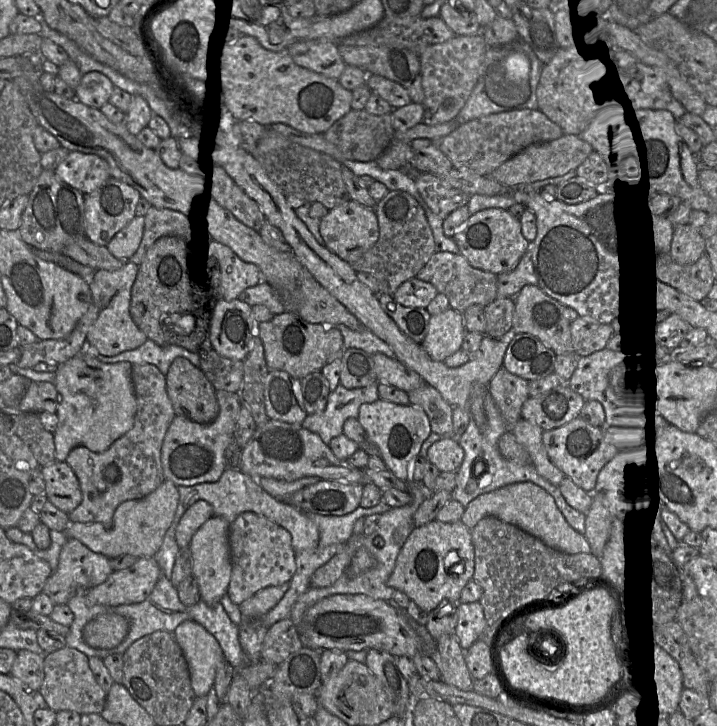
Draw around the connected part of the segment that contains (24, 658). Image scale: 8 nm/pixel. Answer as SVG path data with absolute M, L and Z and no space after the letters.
M19 650L9 675L20 680L26 689L39 691L44 680L43 659L43 655Z

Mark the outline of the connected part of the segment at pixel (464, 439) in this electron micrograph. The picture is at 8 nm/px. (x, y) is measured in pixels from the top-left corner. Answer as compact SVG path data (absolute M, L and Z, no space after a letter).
M487 392L484 398L485 424L478 427L471 417L465 432L457 438L464 450L464 458L456 471L456 485L451 498L466 507L476 497L504 487L508 484L532 482L549 493L569 525L577 532L584 534L585 514L571 507L561 494L558 486L541 477L532 463L515 463L505 459L499 452L498 440L507 431L506 423L491 395Z

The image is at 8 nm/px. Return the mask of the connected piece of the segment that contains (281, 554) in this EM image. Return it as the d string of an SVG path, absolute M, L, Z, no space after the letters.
M253 512L240 514L230 524L229 546L232 573L227 595L237 605L264 588L289 583L296 572L291 534L264 516Z

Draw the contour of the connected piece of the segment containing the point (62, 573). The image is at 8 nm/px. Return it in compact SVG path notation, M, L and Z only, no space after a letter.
M67 538L60 551L58 566L47 579L42 592L54 605L66 604L73 594L86 592L103 583L112 572L108 557L91 551L77 539Z

